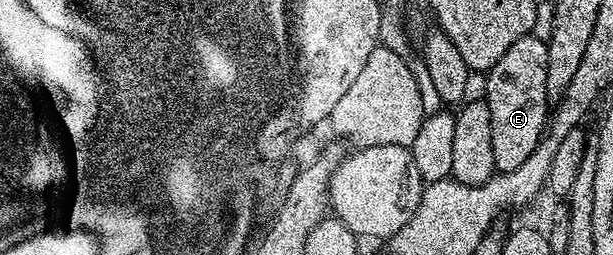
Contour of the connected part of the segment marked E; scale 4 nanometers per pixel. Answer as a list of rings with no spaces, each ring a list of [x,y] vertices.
[[[532,34],[524,36],[514,42],[487,73],[484,100],[491,110],[491,151],[495,154],[497,172],[519,170],[545,133],[551,115],[546,87],[547,52],[546,41]]]

